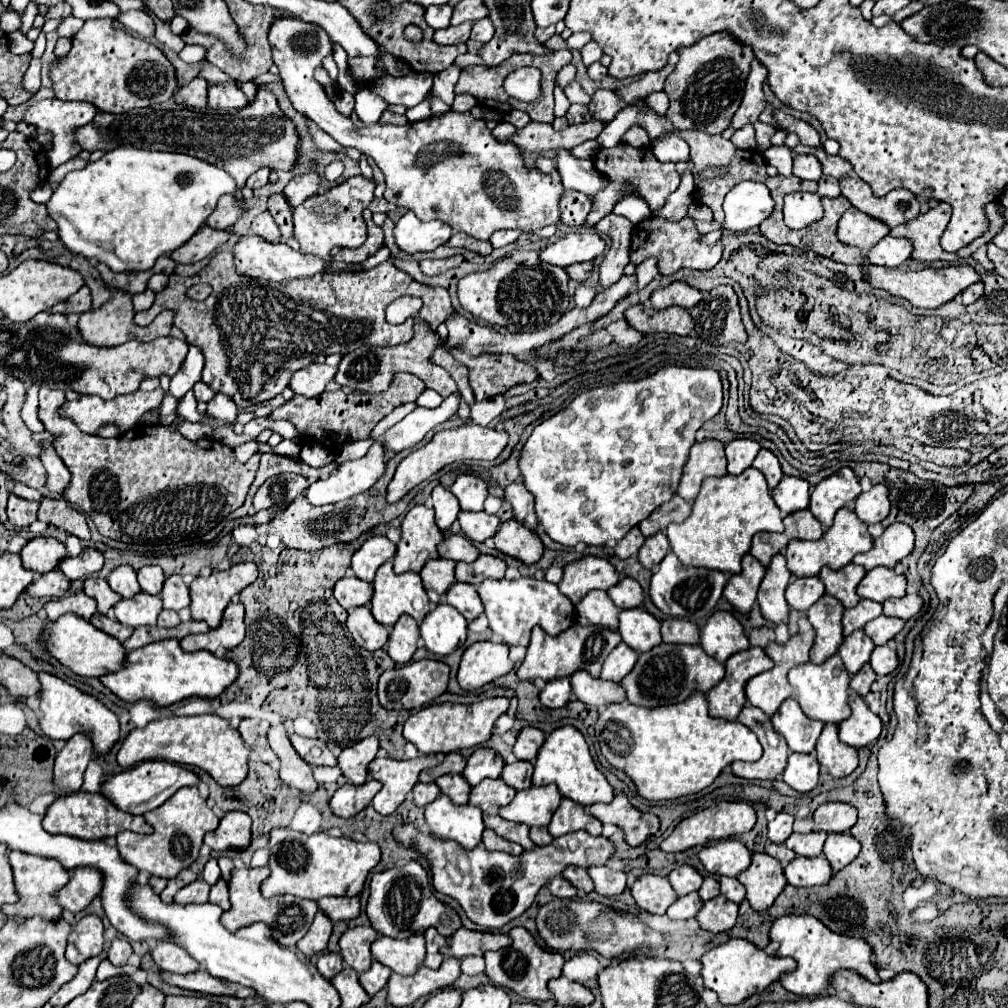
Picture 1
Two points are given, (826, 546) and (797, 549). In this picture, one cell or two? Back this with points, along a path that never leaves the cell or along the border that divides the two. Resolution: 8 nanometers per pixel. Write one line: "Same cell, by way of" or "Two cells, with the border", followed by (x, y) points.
Same cell, by way of (811, 549)

